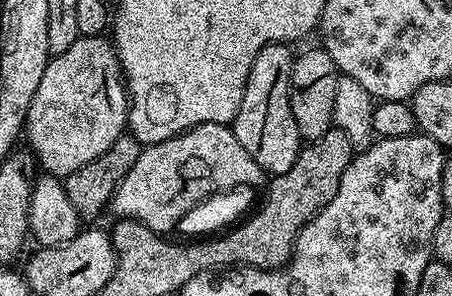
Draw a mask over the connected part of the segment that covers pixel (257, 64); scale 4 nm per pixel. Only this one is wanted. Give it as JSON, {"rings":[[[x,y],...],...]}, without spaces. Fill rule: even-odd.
{"rings":[[[267,44],[253,58],[253,70],[233,121],[237,142],[249,150],[249,158],[272,177],[280,176],[299,156],[301,137],[291,109],[291,64],[296,53],[285,44]]]}

